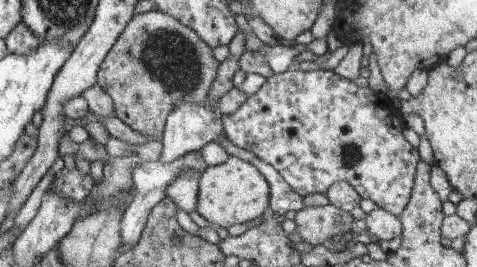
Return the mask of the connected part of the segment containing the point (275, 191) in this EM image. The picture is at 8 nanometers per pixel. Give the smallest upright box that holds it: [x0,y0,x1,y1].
[252,159,306,215]

